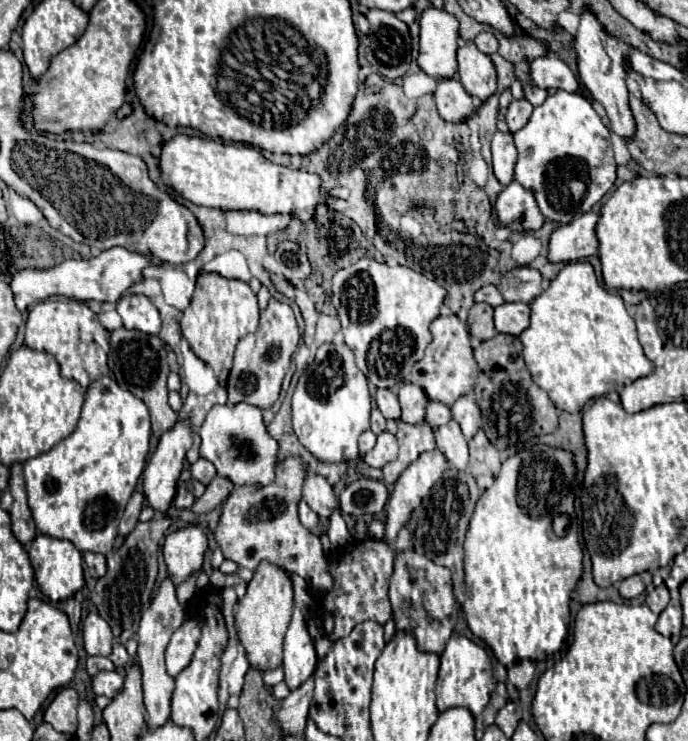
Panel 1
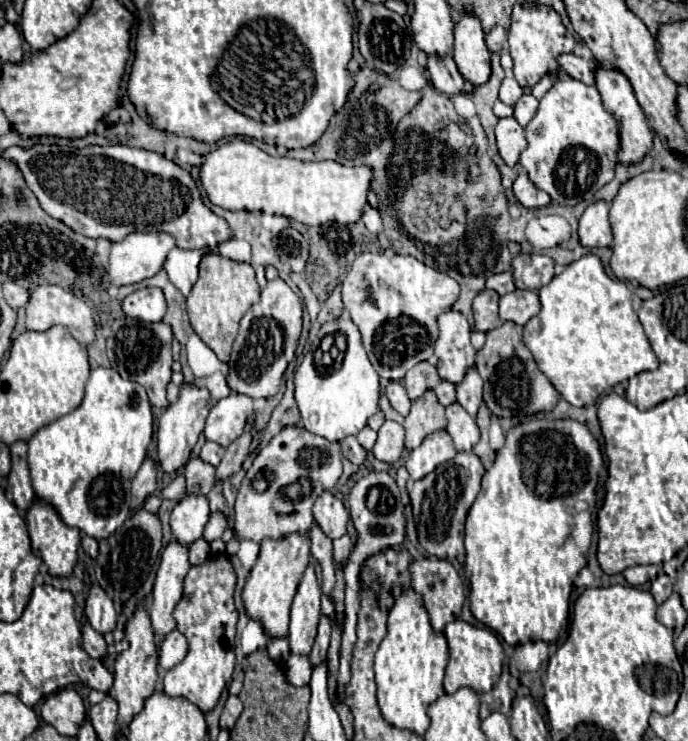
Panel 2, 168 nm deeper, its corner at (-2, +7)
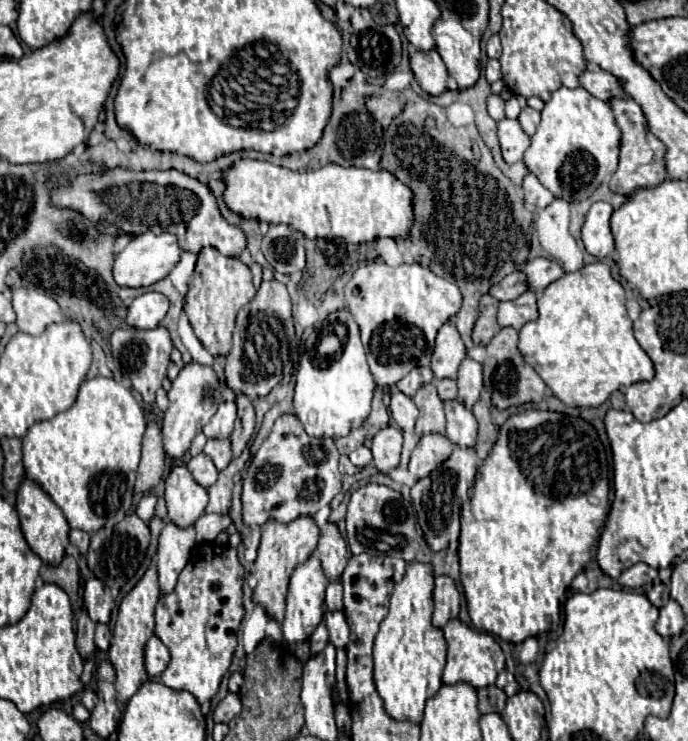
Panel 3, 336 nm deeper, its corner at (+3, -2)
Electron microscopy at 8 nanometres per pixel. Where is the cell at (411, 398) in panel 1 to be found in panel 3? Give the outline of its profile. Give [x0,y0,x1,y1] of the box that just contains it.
[398,367,434,397]

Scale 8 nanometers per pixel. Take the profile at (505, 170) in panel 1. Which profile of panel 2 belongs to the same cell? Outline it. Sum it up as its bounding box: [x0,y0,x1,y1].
[497,118,527,166]

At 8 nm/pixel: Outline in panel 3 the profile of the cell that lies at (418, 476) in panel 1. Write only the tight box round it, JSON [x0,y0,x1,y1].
[408,435,452,477]

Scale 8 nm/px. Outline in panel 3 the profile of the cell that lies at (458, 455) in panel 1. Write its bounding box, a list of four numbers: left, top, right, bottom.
[444,401,478,449]

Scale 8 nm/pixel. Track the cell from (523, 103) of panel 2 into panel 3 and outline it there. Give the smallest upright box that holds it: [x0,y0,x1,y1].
[518,107,540,135]

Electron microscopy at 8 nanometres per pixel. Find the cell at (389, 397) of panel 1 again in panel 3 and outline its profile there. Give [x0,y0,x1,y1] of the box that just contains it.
[390,391,418,469]

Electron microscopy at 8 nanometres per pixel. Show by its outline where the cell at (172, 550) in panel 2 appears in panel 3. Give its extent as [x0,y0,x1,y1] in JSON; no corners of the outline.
[158,521,194,595]

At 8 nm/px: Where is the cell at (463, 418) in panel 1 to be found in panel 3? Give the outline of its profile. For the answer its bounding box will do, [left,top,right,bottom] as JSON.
[456,357,482,409]

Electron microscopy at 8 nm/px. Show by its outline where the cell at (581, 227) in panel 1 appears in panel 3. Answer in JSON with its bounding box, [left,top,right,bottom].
[582,203,614,259]

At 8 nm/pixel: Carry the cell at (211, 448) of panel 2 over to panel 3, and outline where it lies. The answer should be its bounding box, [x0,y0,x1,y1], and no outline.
[204,439,232,471]

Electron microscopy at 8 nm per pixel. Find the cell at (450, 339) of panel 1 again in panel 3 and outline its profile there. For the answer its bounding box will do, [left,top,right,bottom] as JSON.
[432,323,466,379]

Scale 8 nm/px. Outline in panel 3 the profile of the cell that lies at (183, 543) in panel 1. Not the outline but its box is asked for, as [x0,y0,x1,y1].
[166,465,208,529]

